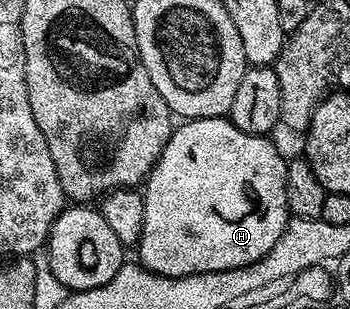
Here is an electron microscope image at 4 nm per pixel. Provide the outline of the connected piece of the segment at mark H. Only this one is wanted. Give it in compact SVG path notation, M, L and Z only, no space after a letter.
M223 116L202 118L201 120L184 120L177 123L172 129L172 136L166 142L158 162L153 166L151 174L142 185L144 213L142 214L142 234L138 245L138 251L140 251L139 263L159 276L182 278L190 274L206 274L207 272L217 272L218 270L245 268L254 262L258 262L258 258L262 258L266 253L271 252L272 248L280 243L282 234L288 225L290 213L286 202L288 160L270 141L271 139L268 136L255 136L238 130L238 126L234 126L231 119Z

